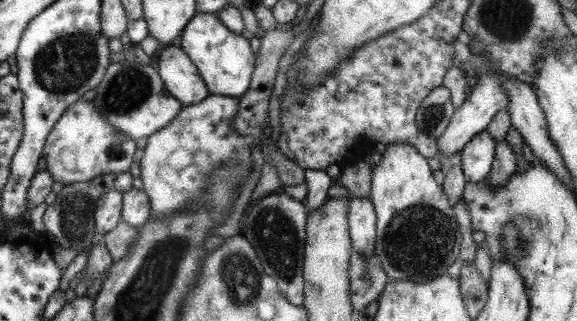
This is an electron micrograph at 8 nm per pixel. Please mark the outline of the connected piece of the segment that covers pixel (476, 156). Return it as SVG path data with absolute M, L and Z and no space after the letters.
M485 130L464 146L461 161L467 183L478 183L490 177L496 145L495 138Z

